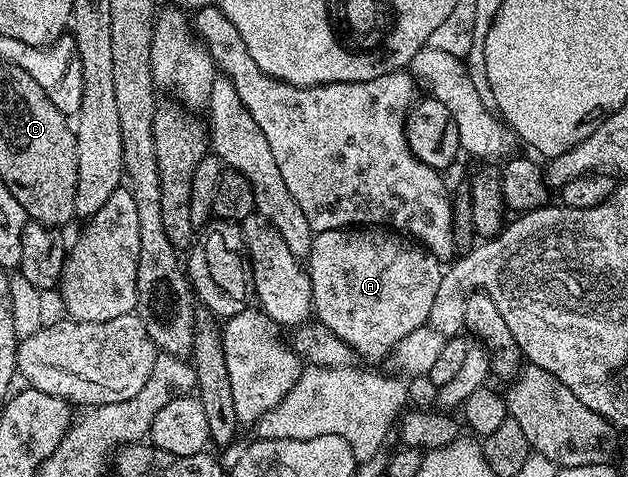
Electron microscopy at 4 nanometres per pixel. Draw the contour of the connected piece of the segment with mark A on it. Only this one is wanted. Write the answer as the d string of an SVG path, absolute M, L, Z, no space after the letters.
M377 225L320 231L310 240L308 256L308 274L314 298L312 311L316 319L318 315L317 322L336 333L340 341L352 348L355 356L382 359L386 355L387 358L393 352L395 343L408 337L412 329L427 326L443 270L443 264L431 251Z

